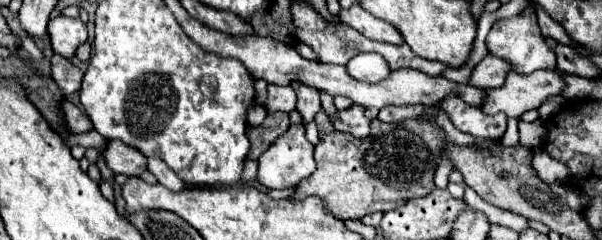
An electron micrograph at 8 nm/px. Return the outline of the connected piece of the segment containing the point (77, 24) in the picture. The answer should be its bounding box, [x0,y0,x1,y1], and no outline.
[48,16,88,58]

